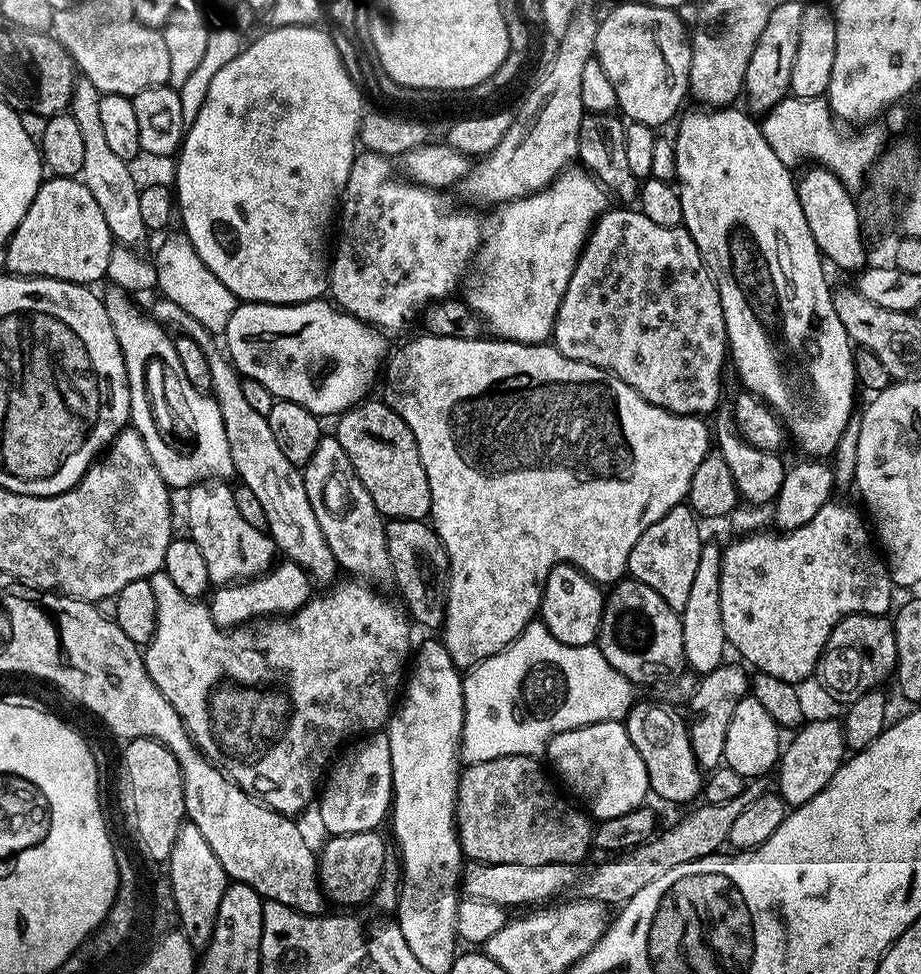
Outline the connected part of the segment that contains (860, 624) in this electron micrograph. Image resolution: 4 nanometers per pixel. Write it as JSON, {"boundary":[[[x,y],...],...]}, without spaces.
{"boundary":[[[845,616],[834,626],[830,638],[816,663],[815,679],[820,679],[822,687],[828,691],[832,700],[837,700],[841,706],[853,704],[862,694],[879,689],[884,679],[891,677],[896,670],[896,639],[892,629],[892,620],[888,616]]]}

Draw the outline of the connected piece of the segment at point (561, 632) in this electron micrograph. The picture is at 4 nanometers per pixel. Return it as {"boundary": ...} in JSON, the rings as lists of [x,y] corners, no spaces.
{"boundary":[[[556,564],[544,583],[544,593],[538,613],[539,619],[566,646],[596,644],[600,634],[602,610],[606,592],[601,585],[579,572],[573,564]]]}

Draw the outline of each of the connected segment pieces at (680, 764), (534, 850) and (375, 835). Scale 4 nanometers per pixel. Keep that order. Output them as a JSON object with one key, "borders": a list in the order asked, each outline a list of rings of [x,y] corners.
{"borders":[[[[636,702],[622,723],[634,750],[638,750],[646,766],[651,795],[661,796],[672,804],[691,805],[693,803],[691,800],[701,795],[706,776],[702,771],[698,753],[692,746],[685,717],[683,720],[674,709],[667,708],[664,704]]],[[[499,756],[490,758],[490,762],[478,762],[469,764],[461,771],[458,790],[456,791],[456,836],[460,840],[460,850],[465,857],[472,862],[484,861],[493,863],[515,863],[522,866],[544,866],[554,864],[574,864],[579,865],[587,856],[588,852],[594,848],[594,820],[587,811],[575,808],[571,804],[571,799],[563,800],[556,793],[554,785],[548,781],[548,776],[544,773],[541,761],[535,756]]],[[[379,831],[328,836],[324,849],[318,852],[320,886],[329,901],[336,904],[364,904],[373,899],[386,871],[384,840]]]]}

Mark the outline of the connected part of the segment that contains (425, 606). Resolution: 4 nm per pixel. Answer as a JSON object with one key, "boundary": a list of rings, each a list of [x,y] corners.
{"boundary":[[[389,519],[384,525],[386,550],[392,567],[391,583],[396,583],[407,615],[417,625],[439,629],[444,623],[444,593],[448,586],[448,555],[436,529],[424,520]]]}

